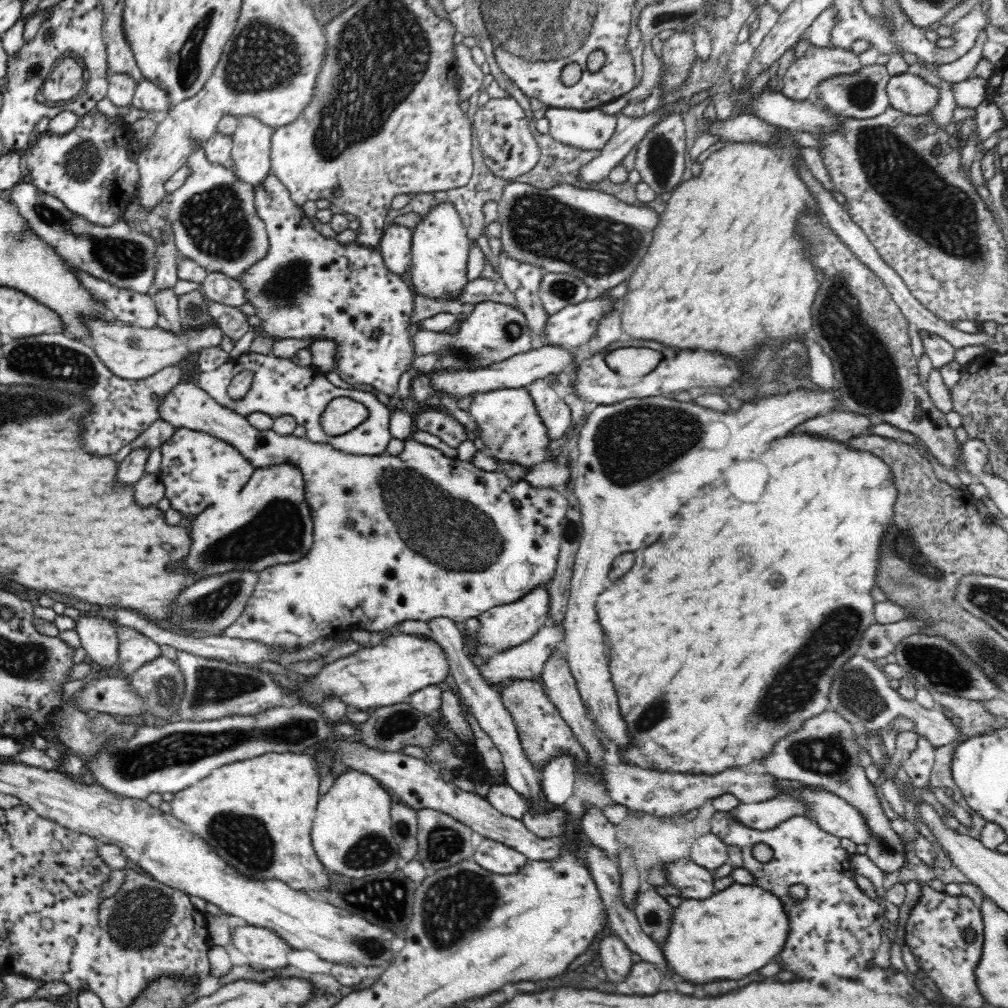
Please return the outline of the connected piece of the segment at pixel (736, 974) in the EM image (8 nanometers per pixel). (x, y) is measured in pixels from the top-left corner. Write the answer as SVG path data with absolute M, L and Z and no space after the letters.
M732 883L710 898L682 899L676 908L672 908L668 936L664 940L656 940L656 943L662 950L668 968L676 976L692 984L706 984L716 980L738 980L766 966L782 950L790 929L782 902L776 895L754 885Z

